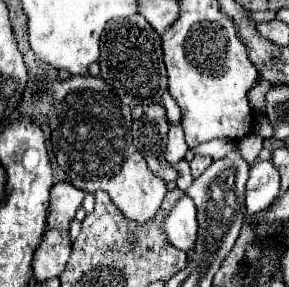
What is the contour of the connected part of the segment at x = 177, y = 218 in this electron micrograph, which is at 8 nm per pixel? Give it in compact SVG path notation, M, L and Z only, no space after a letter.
M181 197L175 207L167 213L163 223L159 225L161 233L167 235L169 243L181 251L189 251L197 237L197 211L195 203L189 197Z

